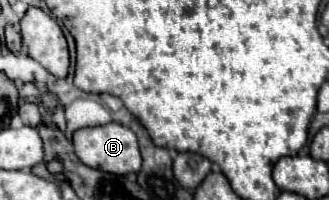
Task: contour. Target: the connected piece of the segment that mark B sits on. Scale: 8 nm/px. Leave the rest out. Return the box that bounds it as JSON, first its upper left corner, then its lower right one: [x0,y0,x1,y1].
[73,123,141,173]

